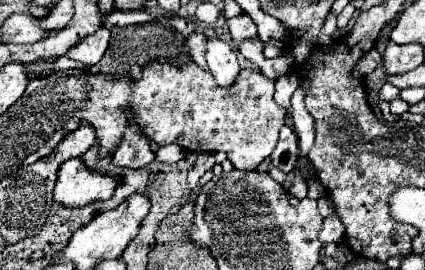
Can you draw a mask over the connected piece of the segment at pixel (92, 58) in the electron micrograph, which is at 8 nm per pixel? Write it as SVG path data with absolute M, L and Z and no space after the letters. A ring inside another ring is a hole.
M101 26L95 34L83 38L83 42L77 42L77 44L67 52L67 56L69 56L71 60L83 62L85 66L95 66L95 64L103 58L105 50L107 50L109 36L111 36L111 32Z

